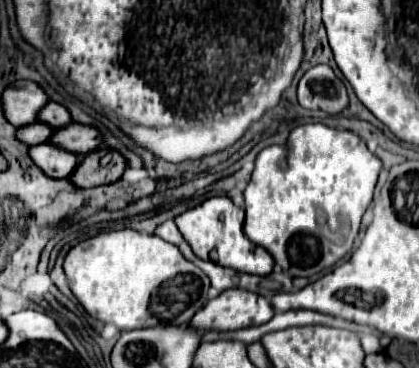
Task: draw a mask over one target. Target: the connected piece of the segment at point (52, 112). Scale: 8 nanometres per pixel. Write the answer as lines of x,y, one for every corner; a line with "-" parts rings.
50,101
50,103
38,113
38,121
48,123
48,125
54,127
54,129
62,129
62,127
66,127
66,125
72,123
72,115
70,115
70,111
68,111
64,105

